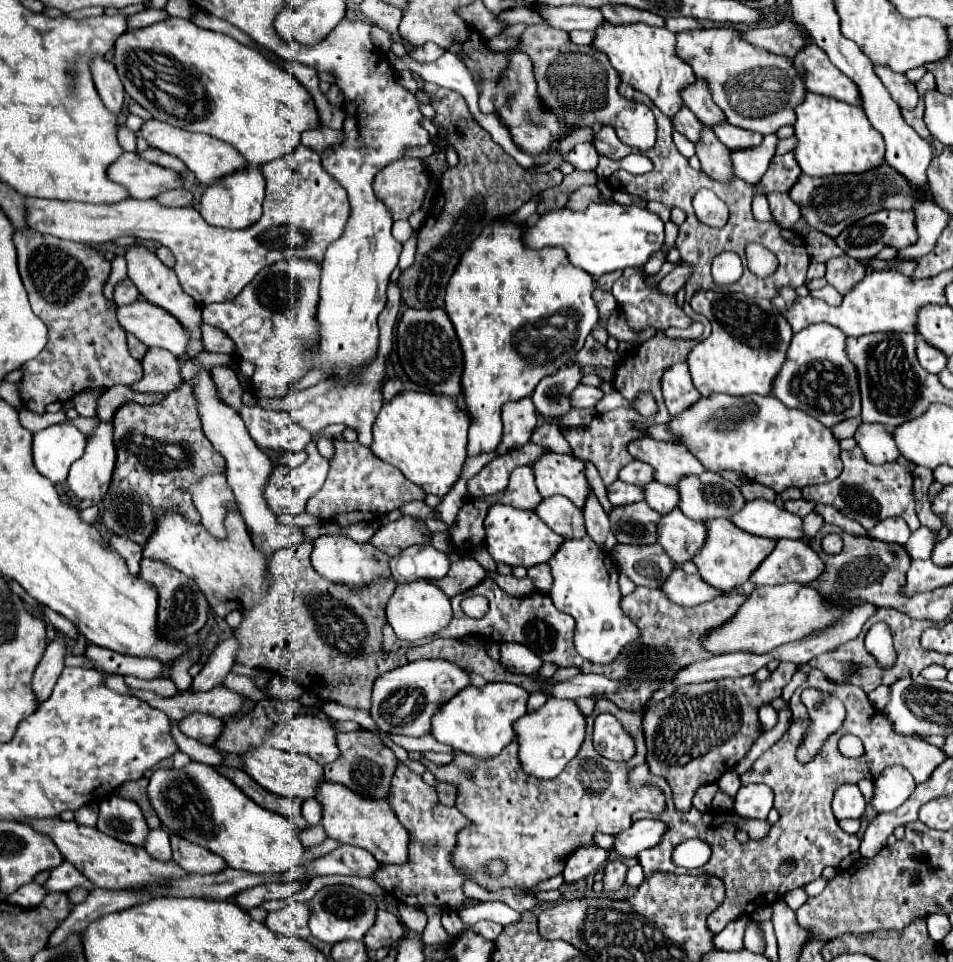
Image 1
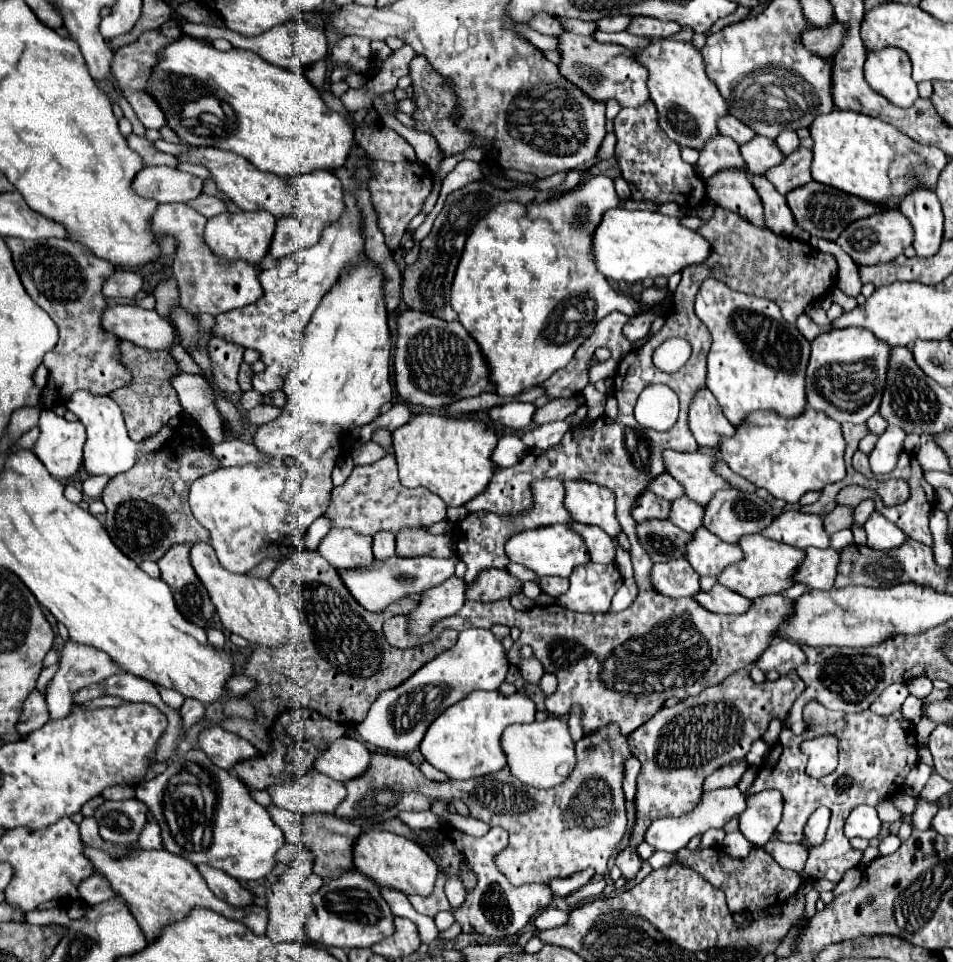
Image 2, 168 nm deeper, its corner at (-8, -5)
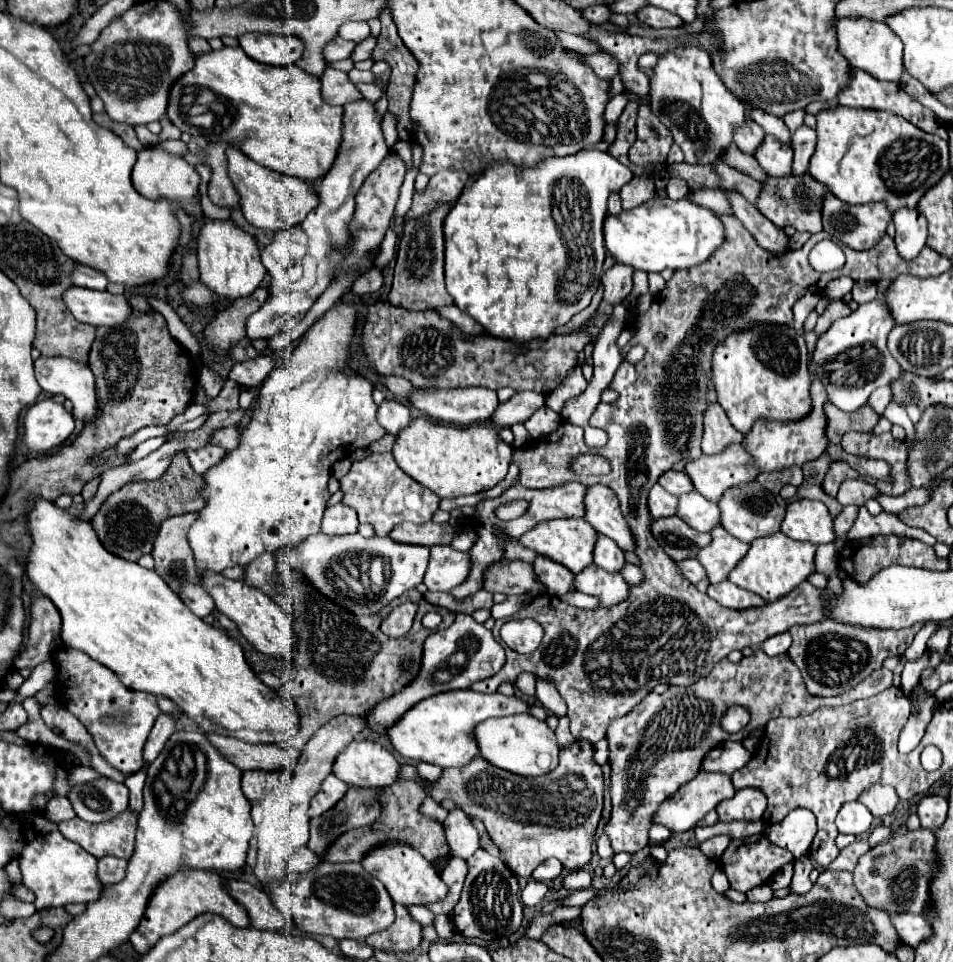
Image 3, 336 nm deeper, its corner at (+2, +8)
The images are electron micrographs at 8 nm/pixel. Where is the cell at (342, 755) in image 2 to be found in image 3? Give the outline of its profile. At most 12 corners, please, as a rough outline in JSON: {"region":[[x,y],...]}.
{"region":[[353,740],[333,774],[387,788],[401,764],[379,742]]}

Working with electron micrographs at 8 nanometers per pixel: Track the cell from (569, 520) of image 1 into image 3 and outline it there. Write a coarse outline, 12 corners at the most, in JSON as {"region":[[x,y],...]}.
{"region":[[601,534],[595,564],[619,574],[625,554],[611,538]]}

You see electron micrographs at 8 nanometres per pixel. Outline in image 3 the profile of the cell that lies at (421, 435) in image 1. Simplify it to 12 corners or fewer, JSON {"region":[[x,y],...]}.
{"region":[[421,416],[393,456],[439,498],[495,488],[513,446]]}

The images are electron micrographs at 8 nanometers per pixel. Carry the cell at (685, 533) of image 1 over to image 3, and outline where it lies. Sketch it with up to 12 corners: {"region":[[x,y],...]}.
{"region":[[721,526],[697,560],[709,582],[727,580],[751,544],[737,540]]}

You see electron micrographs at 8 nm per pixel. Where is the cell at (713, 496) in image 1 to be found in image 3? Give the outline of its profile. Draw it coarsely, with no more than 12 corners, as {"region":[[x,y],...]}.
{"region":[[757,482],[733,486],[721,526],[743,542],[779,532],[787,502]]}

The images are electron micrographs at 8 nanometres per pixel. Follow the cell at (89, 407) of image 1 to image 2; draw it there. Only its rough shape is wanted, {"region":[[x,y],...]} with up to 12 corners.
{"region":[[77,391],[67,409],[87,429],[87,475],[109,479],[159,449],[177,417],[157,437],[129,439],[111,397]]}

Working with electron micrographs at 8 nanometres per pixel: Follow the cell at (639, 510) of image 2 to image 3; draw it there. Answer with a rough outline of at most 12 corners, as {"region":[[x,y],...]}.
{"region":[[659,484],[649,494],[653,518],[677,514],[677,498]]}

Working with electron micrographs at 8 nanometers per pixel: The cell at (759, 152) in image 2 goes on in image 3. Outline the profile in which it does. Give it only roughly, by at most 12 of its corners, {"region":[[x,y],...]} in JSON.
{"region":[[765,136],[755,158],[773,178],[793,176],[793,150]]}

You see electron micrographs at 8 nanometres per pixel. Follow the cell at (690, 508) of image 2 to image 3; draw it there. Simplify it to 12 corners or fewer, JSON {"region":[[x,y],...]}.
{"region":[[699,492],[679,498],[677,516],[699,532],[721,524],[719,506]]}

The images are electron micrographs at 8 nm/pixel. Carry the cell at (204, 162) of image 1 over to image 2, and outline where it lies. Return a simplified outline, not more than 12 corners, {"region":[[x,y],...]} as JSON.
{"region":[[189,147],[183,163],[207,167],[217,189],[245,211],[295,211],[281,177],[231,151]]}

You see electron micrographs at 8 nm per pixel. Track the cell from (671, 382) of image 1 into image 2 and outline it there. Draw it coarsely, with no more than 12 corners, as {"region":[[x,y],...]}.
{"region":[[707,387],[689,403],[689,429],[699,445],[717,449],[733,435]]}

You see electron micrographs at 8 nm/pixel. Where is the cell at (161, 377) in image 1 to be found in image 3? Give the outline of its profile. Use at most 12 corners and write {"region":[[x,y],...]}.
{"region":[[221,428],[211,442],[231,452],[239,446],[237,428]]}

